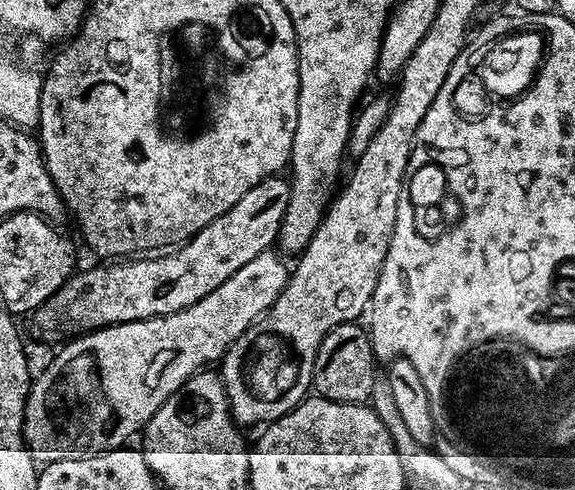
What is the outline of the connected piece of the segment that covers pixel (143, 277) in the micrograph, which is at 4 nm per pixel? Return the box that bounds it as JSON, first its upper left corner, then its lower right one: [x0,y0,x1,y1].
[29,177,290,343]

